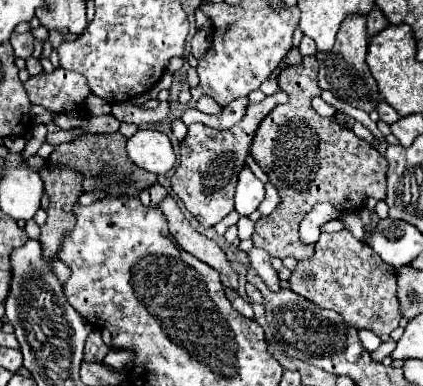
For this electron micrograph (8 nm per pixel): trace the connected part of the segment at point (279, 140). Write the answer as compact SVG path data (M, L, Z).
M304 57L300 65L286 67L280 73L280 89L288 93L288 103L278 105L262 121L252 143L252 157L278 189L282 203L266 219L256 223L252 241L256 247L266 249L270 257L284 259L290 255L306 259L314 255L314 245L300 241L298 225L304 215L320 201L328 201L340 211L358 211L368 197L384 199L386 159L350 129L340 127L334 119L320 117L312 109L312 97L322 92L318 87L318 61L314 57Z

